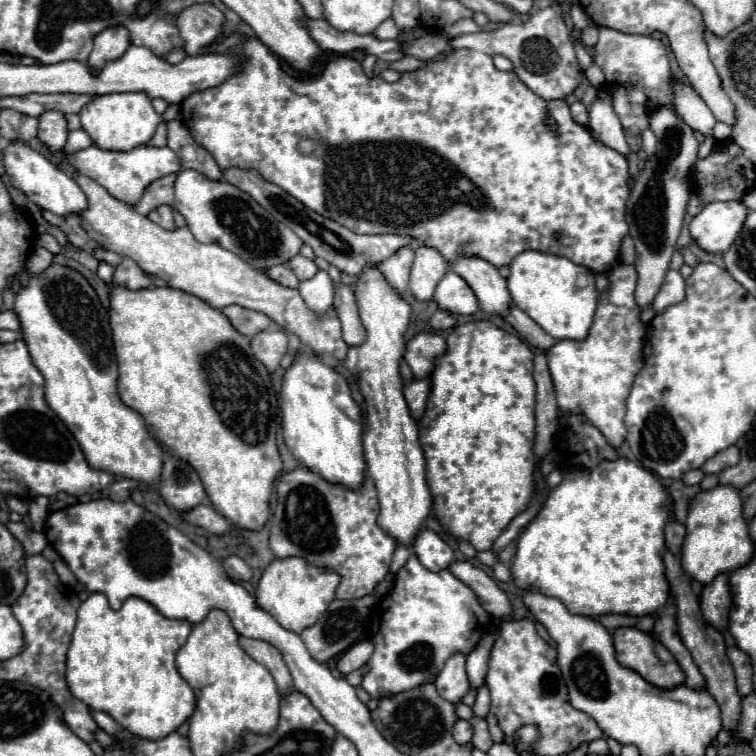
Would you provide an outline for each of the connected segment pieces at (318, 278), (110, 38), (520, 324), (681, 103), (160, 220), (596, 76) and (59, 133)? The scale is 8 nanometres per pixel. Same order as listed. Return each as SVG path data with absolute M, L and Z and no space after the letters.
M319 271L313 279L303 281L299 285L299 293L305 305L319 317L327 315L327 311L333 307L333 283L325 271Z
M113 27L113 29L101 31L95 37L95 47L87 59L87 67L91 67L89 73L97 75L105 67L105 63L119 59L129 45L131 43L125 27Z
M515 305L511 307L511 313L509 313L509 317L505 317L505 321L511 323L527 343L531 343L533 347L537 347L541 351L547 351L547 349L551 349L551 345L557 343L557 339L551 339L551 335L547 335L527 313L523 313Z
M673 79L673 91L675 91L675 105L673 105L673 109L677 111L677 115L685 123L691 123L693 129L711 135L713 133L713 125L717 121L711 115L709 107L703 103L703 99L693 91L693 87L683 85L679 79Z
M161 205L155 211L151 211L149 219L155 221L157 225L161 225L163 229L177 229L175 219L173 219L173 209L169 205Z
M591 65L589 69L585 69L585 77L587 77L587 81L589 81L595 89L599 89L599 87L603 85L603 71L601 71L597 65Z
M45 111L39 117L39 135L37 139L47 149L49 155L57 155L63 151L67 141L67 121L59 111Z

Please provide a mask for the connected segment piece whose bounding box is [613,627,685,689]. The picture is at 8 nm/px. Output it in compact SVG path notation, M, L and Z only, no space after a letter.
M619 627L613 631L613 643L615 643L619 663L623 663L623 667L631 667L639 675L643 675L643 679L647 679L649 683L655 683L657 687L663 689L671 689L685 683L685 675L677 665L675 657L653 635L647 635L635 627Z

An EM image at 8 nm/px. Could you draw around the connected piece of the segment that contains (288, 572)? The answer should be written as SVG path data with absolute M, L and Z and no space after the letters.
M299 557L275 559L259 579L255 603L259 609L271 613L283 629L301 633L303 629L317 623L319 615L323 615L323 611L327 609L327 603L335 599L337 585L339 585L339 575L331 575L329 571L319 571L309 563L303 563L303 559Z

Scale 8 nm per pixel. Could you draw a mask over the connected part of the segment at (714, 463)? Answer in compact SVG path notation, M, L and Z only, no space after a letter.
M729 447L727 451L721 451L717 453L713 459L709 459L705 465L703 465L703 471L705 473L721 473L723 469L727 467L733 467L739 463L739 447Z

